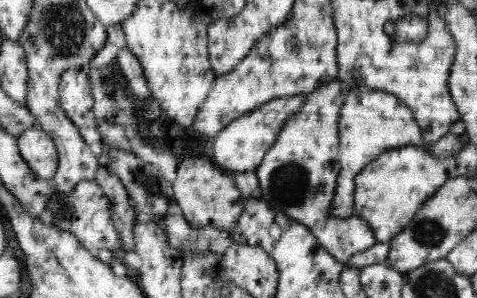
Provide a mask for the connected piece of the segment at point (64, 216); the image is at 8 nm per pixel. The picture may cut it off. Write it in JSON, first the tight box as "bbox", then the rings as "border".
{"bbox":[39,179,121,255],"border":[[[50,179],[48,184],[51,196],[40,214],[39,219],[42,223],[73,233],[80,244],[93,255],[96,255],[101,248],[113,252],[121,248],[120,234],[112,223],[109,199],[97,181],[81,181],[73,187],[70,193],[59,191],[54,179]]]}

